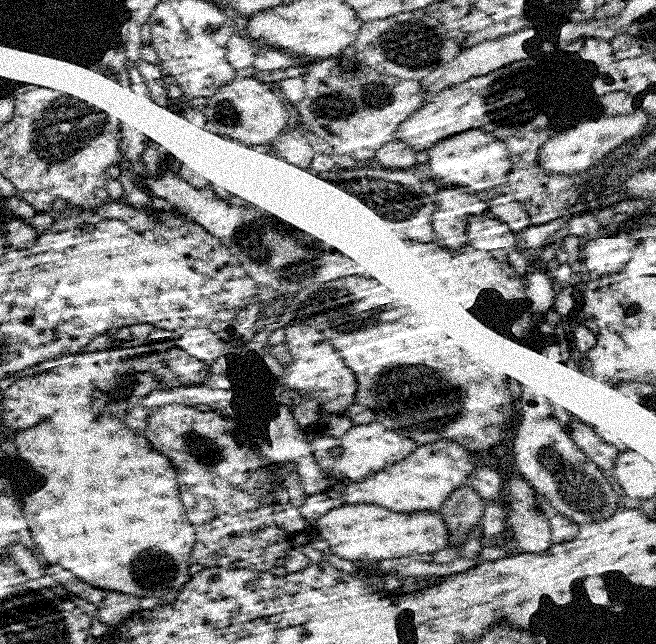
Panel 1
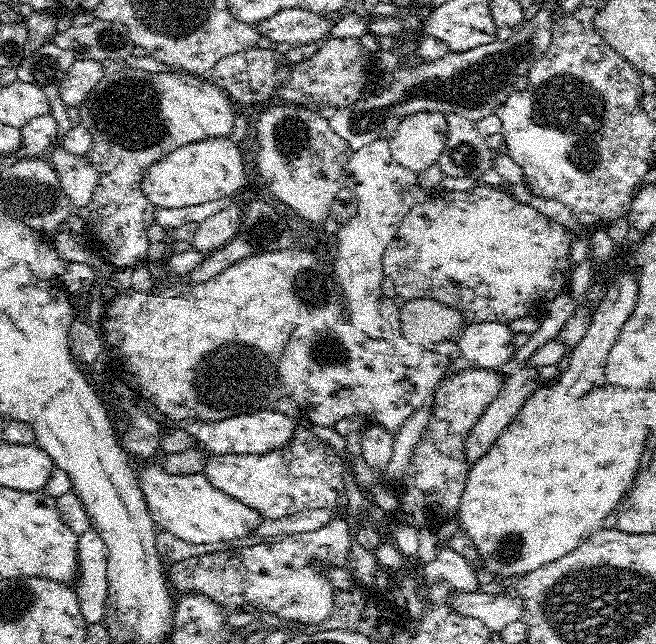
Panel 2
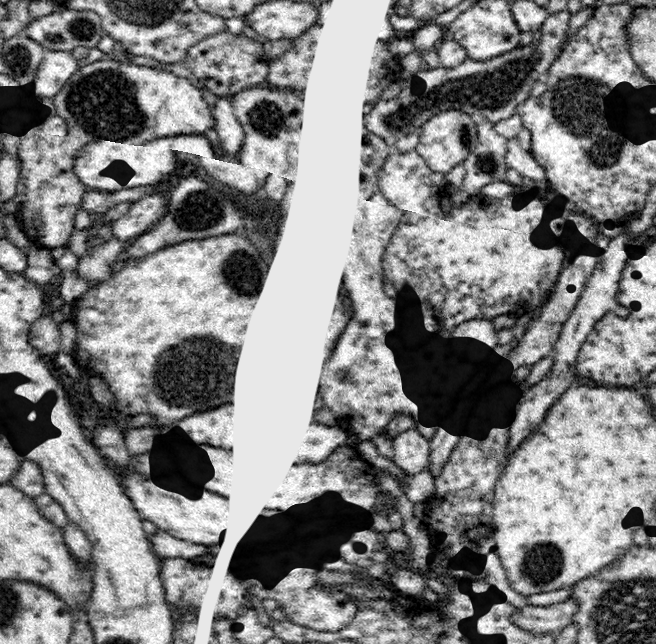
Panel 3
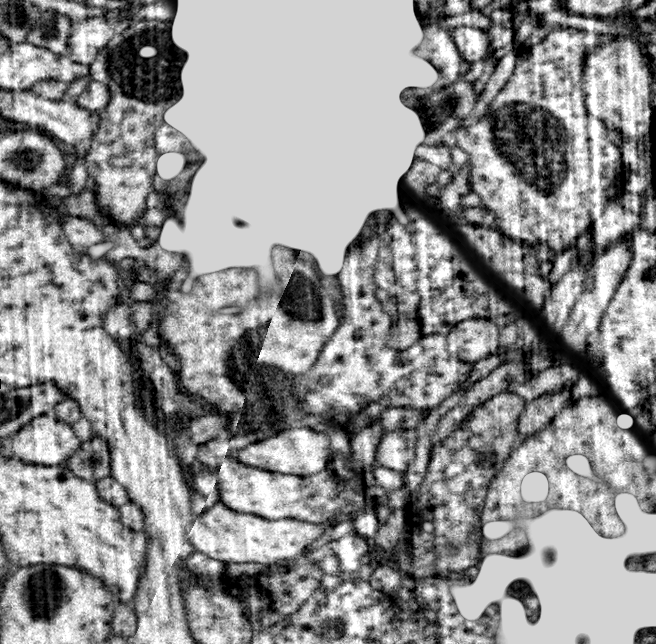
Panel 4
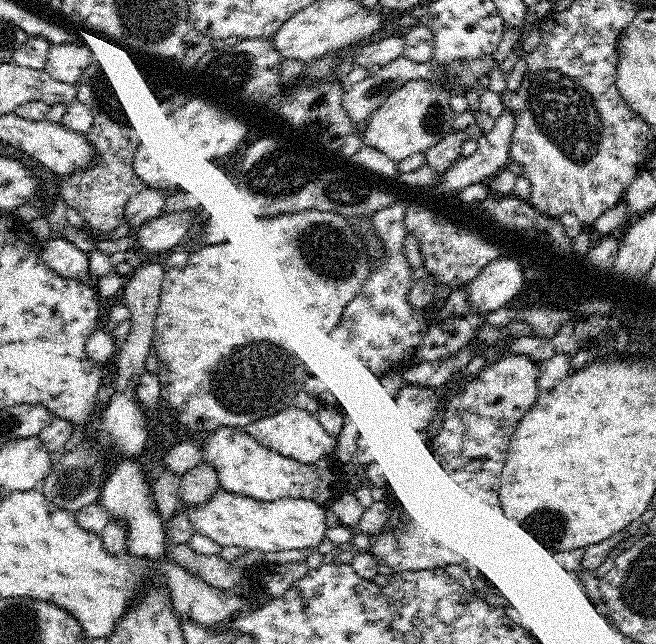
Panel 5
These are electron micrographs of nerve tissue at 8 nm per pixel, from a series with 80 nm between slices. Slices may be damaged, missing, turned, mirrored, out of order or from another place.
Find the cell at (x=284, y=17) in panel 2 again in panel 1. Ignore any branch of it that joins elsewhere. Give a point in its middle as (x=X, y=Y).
(x=322, y=26)

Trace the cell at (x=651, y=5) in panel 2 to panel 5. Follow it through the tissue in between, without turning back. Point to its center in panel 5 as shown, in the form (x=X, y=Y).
(x=654, y=76)

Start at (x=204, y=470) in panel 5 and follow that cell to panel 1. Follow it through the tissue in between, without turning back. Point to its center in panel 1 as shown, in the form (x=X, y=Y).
(x=463, y=509)

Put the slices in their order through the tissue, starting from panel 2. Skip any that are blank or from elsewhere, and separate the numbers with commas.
2, 3, 4, 5, 1

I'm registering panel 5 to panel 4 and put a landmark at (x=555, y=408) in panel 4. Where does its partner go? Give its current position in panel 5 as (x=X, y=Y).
(x=571, y=363)

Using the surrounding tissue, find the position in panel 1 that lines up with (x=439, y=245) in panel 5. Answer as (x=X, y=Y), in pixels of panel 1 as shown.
(x=221, y=318)

